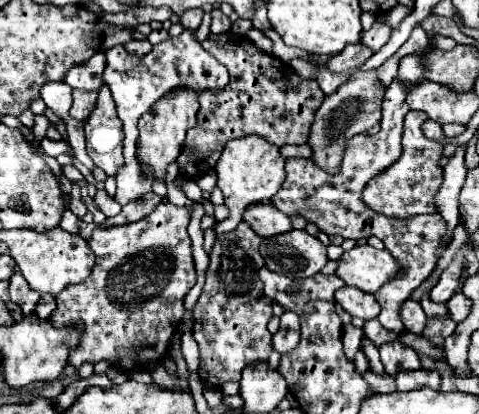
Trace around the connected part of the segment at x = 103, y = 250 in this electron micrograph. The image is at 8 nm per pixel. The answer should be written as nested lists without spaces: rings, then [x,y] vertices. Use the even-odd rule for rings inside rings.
[[[159,203],[141,221],[93,231],[89,247],[97,257],[95,267],[83,283],[65,287],[57,295],[57,309],[51,315],[55,327],[65,327],[79,319],[85,321],[81,341],[69,355],[73,367],[79,369],[87,361],[109,361],[117,369],[133,371],[157,363],[151,371],[153,381],[161,387],[177,387],[177,379],[173,379],[161,363],[163,355],[159,355],[157,339],[173,337],[175,325],[181,323],[185,313],[183,299],[195,285],[187,225],[189,209],[175,207],[173,203]],[[129,251],[135,251],[135,255],[129,255]]]

